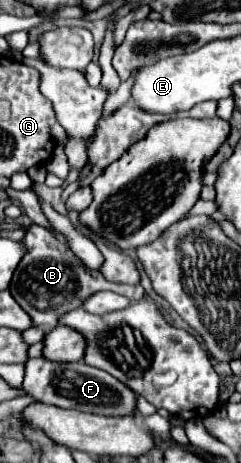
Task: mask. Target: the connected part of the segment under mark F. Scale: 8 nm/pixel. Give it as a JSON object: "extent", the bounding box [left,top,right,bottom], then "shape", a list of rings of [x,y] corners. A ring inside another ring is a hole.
{"extent":[22,357,138,417],"shape":[[[44,357],[38,359],[28,359],[26,361],[26,377],[22,387],[34,395],[34,399],[50,405],[58,405],[64,409],[78,409],[84,413],[94,413],[94,415],[106,415],[106,417],[132,417],[136,411],[136,399],[138,395],[112,377],[110,373],[90,367],[82,361],[76,363],[54,363]]]}

